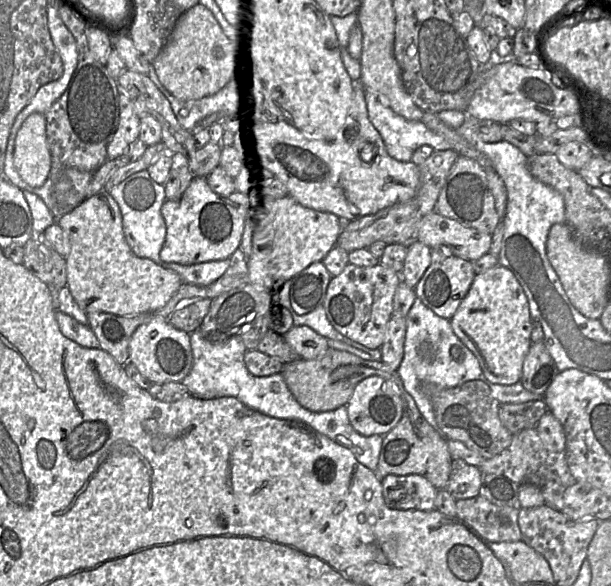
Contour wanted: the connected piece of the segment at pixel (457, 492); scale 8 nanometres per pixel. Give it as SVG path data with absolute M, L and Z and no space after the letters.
M453 459L447 490L454 500L473 498L479 495L483 473L477 466L462 459Z

